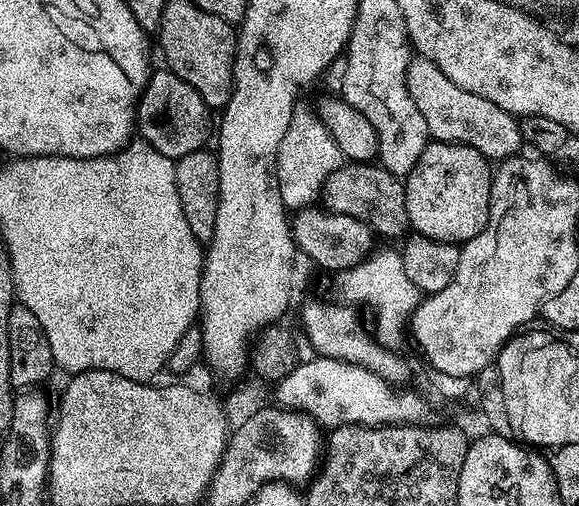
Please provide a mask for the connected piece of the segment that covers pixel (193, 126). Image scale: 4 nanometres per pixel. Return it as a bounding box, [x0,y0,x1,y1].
[137,70,213,160]

